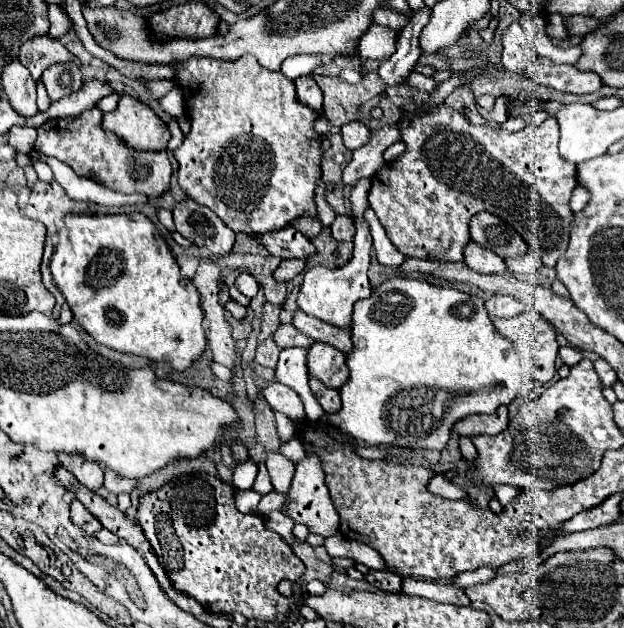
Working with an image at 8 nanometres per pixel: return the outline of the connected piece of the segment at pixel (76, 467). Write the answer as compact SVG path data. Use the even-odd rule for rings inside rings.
M58 454L58 462L60 466L66 466L68 472L72 472L86 488L98 490L102 486L102 468L96 462L86 460L82 454Z

